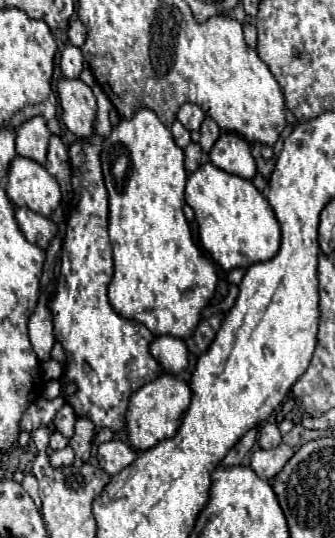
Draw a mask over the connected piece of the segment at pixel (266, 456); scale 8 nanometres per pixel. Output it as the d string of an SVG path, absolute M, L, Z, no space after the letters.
M279 444L277 448L271 450L255 450L251 456L249 468L261 478L261 480L271 480L281 472L281 468L287 464L287 460L295 454L293 448L287 444Z

